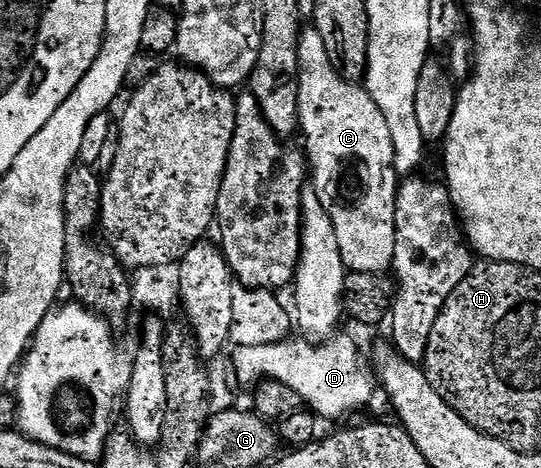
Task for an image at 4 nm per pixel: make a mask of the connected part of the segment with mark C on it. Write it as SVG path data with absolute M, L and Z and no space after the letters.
M314 25L304 26L299 33L299 131L307 138L305 155L313 174L313 190L321 197L337 229L337 243L341 245L341 257L348 272L390 272L395 252L395 206L401 182L395 170L393 137L389 137L385 113L381 113L366 86L345 81L333 69L325 41Z

